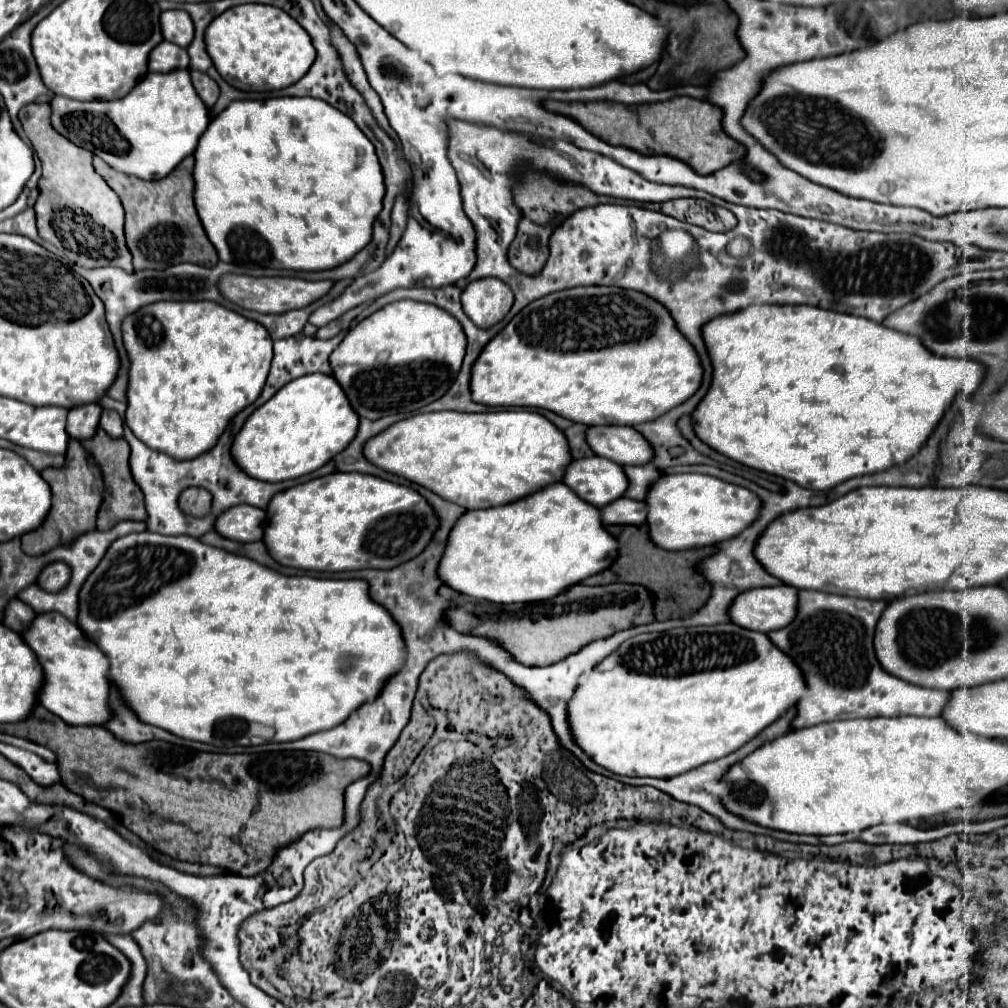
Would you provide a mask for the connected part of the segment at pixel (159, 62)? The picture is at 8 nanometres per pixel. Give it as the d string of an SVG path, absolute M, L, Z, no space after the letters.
M162 41L150 53L150 61L148 61L148 69L150 71L170 73L174 69L184 69L184 67L188 67L188 53L186 53L186 49L174 45L170 41Z

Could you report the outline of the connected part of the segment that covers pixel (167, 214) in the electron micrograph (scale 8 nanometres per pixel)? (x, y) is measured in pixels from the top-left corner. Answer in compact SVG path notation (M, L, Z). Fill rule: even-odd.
M94 157L94 169L108 181L110 189L120 197L126 211L126 243L134 257L134 269L166 269L174 263L198 263L212 267L218 263L218 253L208 241L204 227L196 215L192 191L194 157L186 157L168 177L160 181L142 181L110 169L100 157Z

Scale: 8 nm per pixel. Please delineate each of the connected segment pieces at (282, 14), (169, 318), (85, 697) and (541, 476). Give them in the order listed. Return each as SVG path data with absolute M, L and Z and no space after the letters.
M236 5L206 29L206 49L222 79L240 91L276 91L300 81L312 67L316 51L308 33L286 11L272 5Z
M158 301L152 305L142 307L140 311L128 315L122 323L122 337L124 337L124 345L128 351L128 357L132 361L130 367L130 385L128 385L128 409L126 409L126 425L132 429L132 433L136 433L136 437L140 437L140 441L144 441L144 445L152 445L152 449L168 453L170 457L178 459L178 461L188 461L192 457L200 457L200 453L206 453L208 449L212 449L212 445L216 445L216 441L220 439L220 435L226 431L226 427L230 425L232 417L236 417L240 411L244 411L248 405L252 405L268 379L268 369L272 363L272 339L266 331L264 325L250 321L218 303L212 301Z
M56 611L42 613L36 615L22 637L44 667L44 685L38 701L48 711L62 717L68 725L106 725L112 719L112 709L108 705L108 659L76 623Z
M436 411L436 413L420 413L420 415L414 415L414 417L408 417L408 419L402 419L394 425L390 425L386 431L382 431L380 435L372 437L366 445L364 445L364 455L368 461L372 461L374 465L390 471L390 473L396 473L396 475L402 475L406 477L408 481L416 481L418 485L438 493L440 497L448 499L448 501L456 501L456 505L464 507L464 509L488 509L488 507L496 507L496 505L508 505L508 503L514 503L518 499L524 499L532 493L538 493L542 491L544 487L552 485L552 483L560 483L564 479L564 473L566 473L566 467L570 465L572 459L572 453L570 453L570 445L568 445L568 439L564 435L562 429L558 429L552 421L548 421L544 415L536 413L536 411L492 411L492 413L458 413L458 411Z

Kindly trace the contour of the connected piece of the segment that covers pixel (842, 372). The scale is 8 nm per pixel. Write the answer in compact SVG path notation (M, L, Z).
M752 305L744 311L736 311L724 317L716 317L714 321L708 321L708 325L702 327L702 335L704 335L712 365L714 365L714 379L706 397L700 401L700 405L692 413L696 435L718 453L742 465L748 465L752 469L758 469L770 475L784 477L788 481L798 483L800 487L814 489L814 491L828 491L848 479L880 473L894 465L910 461L930 439L932 431L936 429L944 413L948 411L948 407L954 403L954 399L958 395L964 395L966 399L970 399L982 385L982 379L986 373L984 365L968 357L936 357L936 353L932 353L930 349L924 349L924 343L916 339L914 335L888 329L866 317L826 311L826 309L808 307L808 305Z

